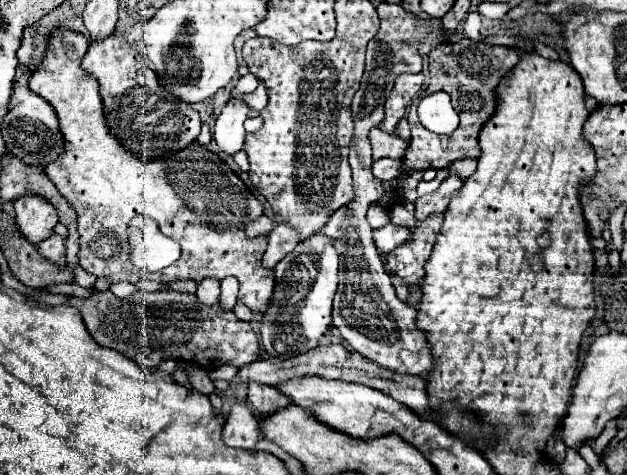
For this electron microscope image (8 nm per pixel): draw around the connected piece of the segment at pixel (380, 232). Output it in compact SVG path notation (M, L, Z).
M387 224L383 228L377 228L375 234L373 234L373 240L375 240L375 246L377 250L383 250L383 252L391 252L393 248L405 244L409 238L413 236L413 232L405 226L395 226L395 224Z

